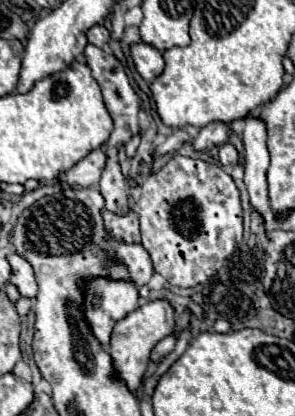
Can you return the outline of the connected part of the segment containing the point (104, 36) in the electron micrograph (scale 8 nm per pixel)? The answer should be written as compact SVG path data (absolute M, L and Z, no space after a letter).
M94 25L86 33L86 37L88 37L88 43L92 43L96 47L104 47L108 43L108 39L110 39L110 33L108 33L108 29L104 25Z

